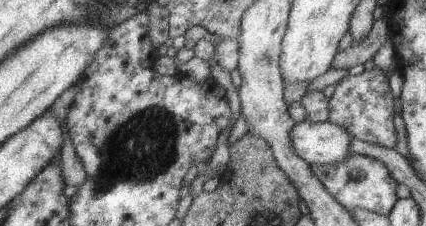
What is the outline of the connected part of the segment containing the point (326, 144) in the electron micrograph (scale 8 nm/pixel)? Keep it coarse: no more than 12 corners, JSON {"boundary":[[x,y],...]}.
{"boundary":[[328,121],[294,122],[294,153],[309,165],[342,163],[351,135]]}

